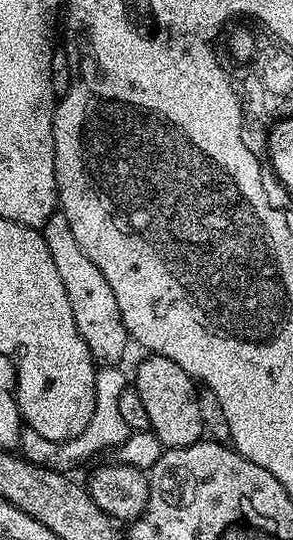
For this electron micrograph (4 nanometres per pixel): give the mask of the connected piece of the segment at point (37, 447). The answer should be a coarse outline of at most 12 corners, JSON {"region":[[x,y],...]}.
{"region":[[96,370],[94,415],[74,439],[55,441],[25,428],[25,461],[59,473],[115,451],[130,431],[118,408],[130,377]]}

